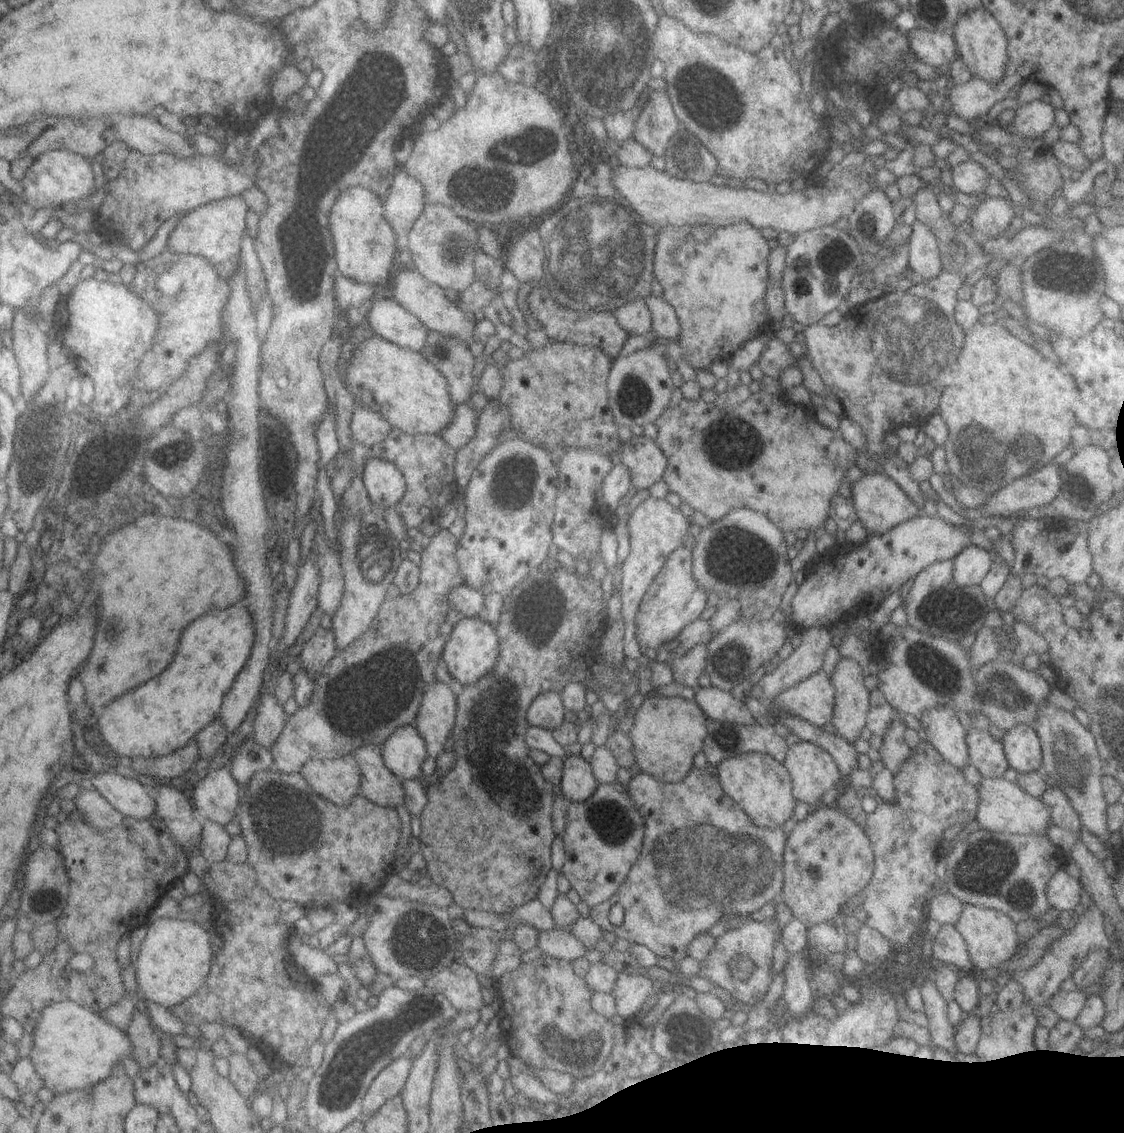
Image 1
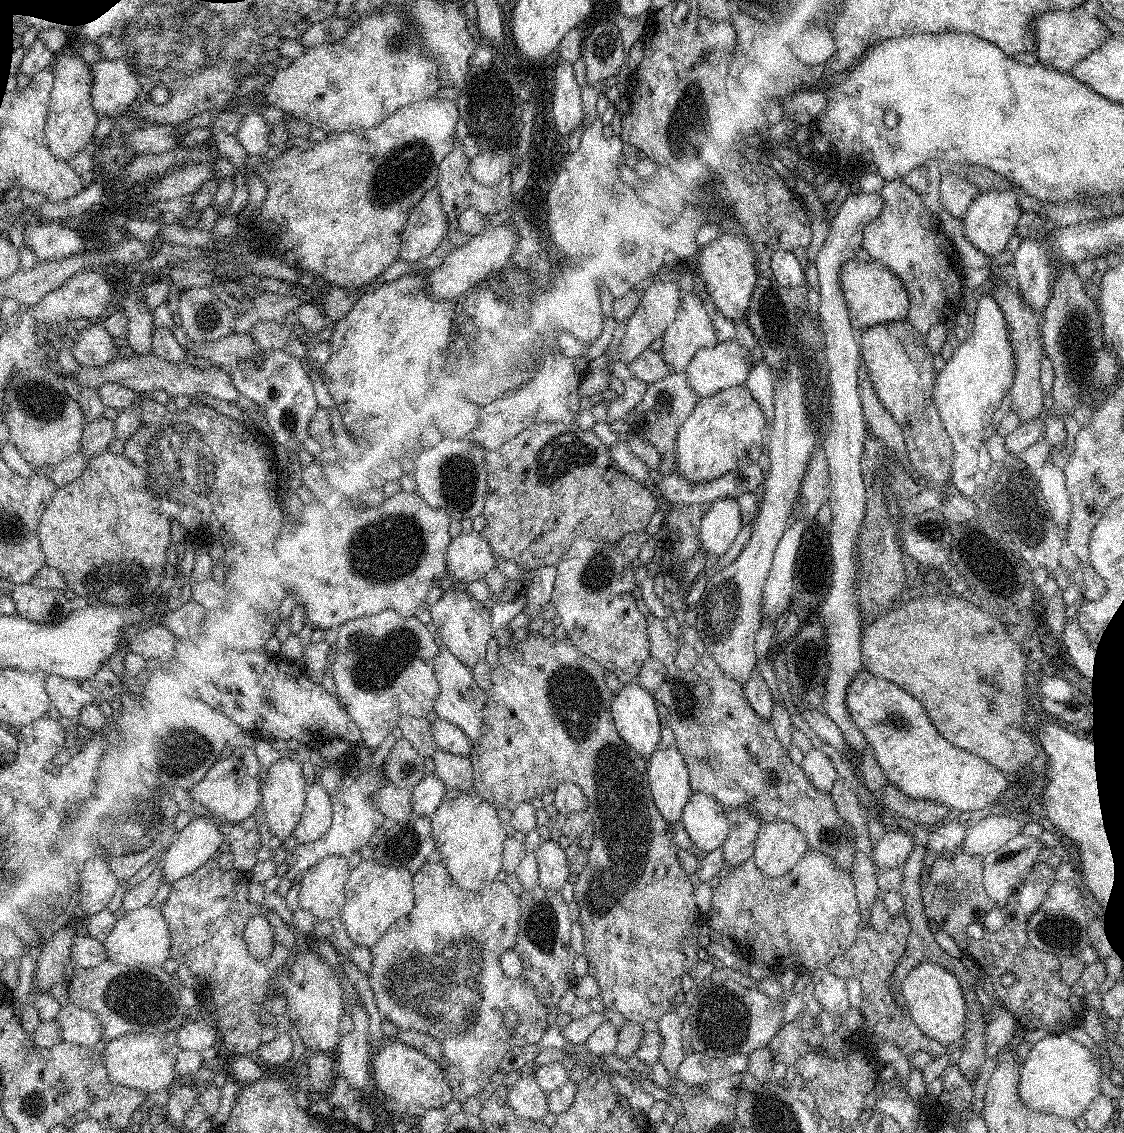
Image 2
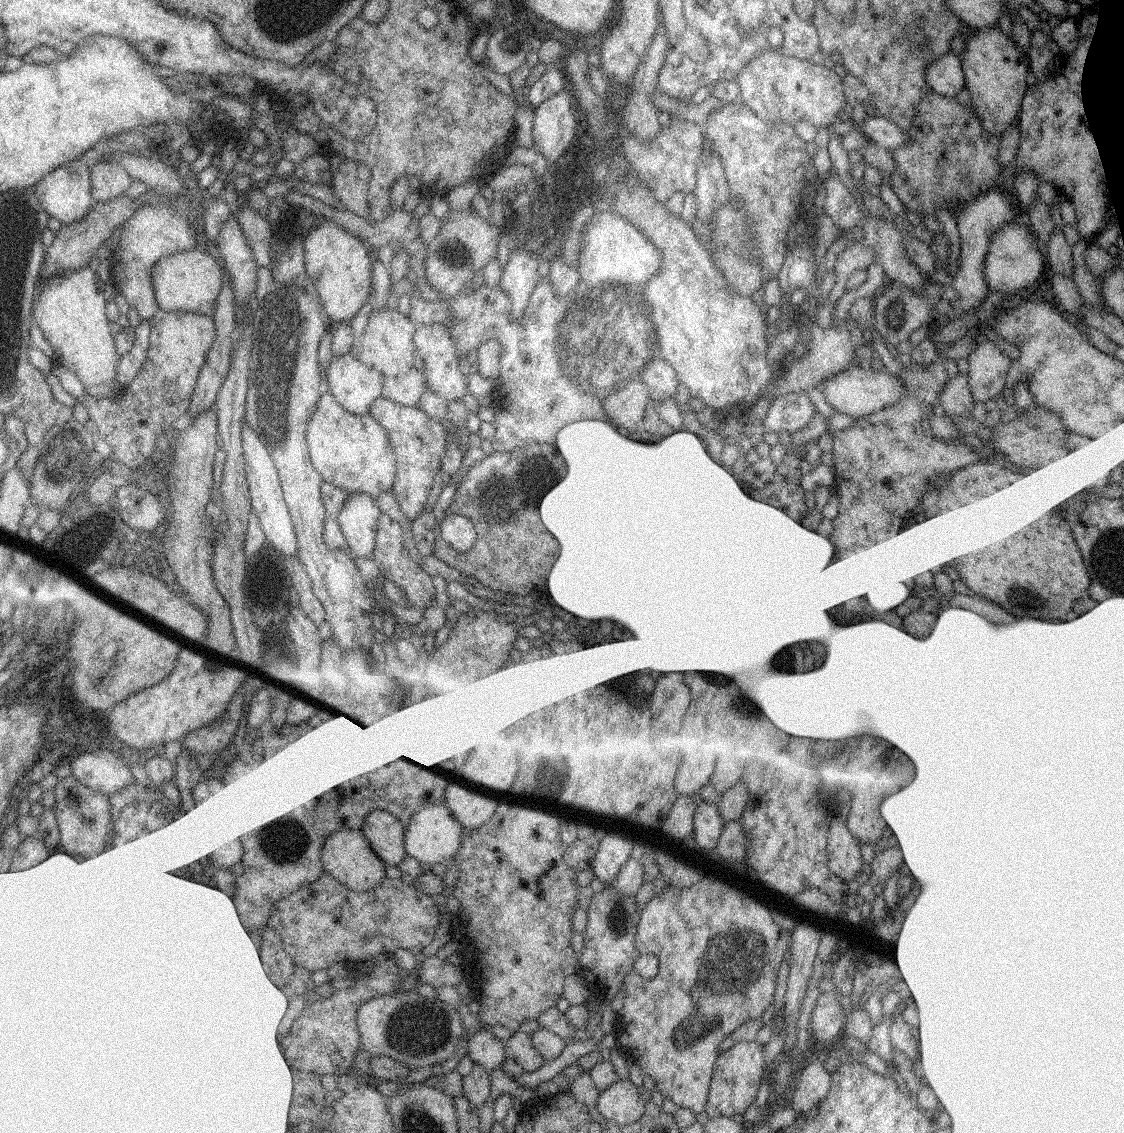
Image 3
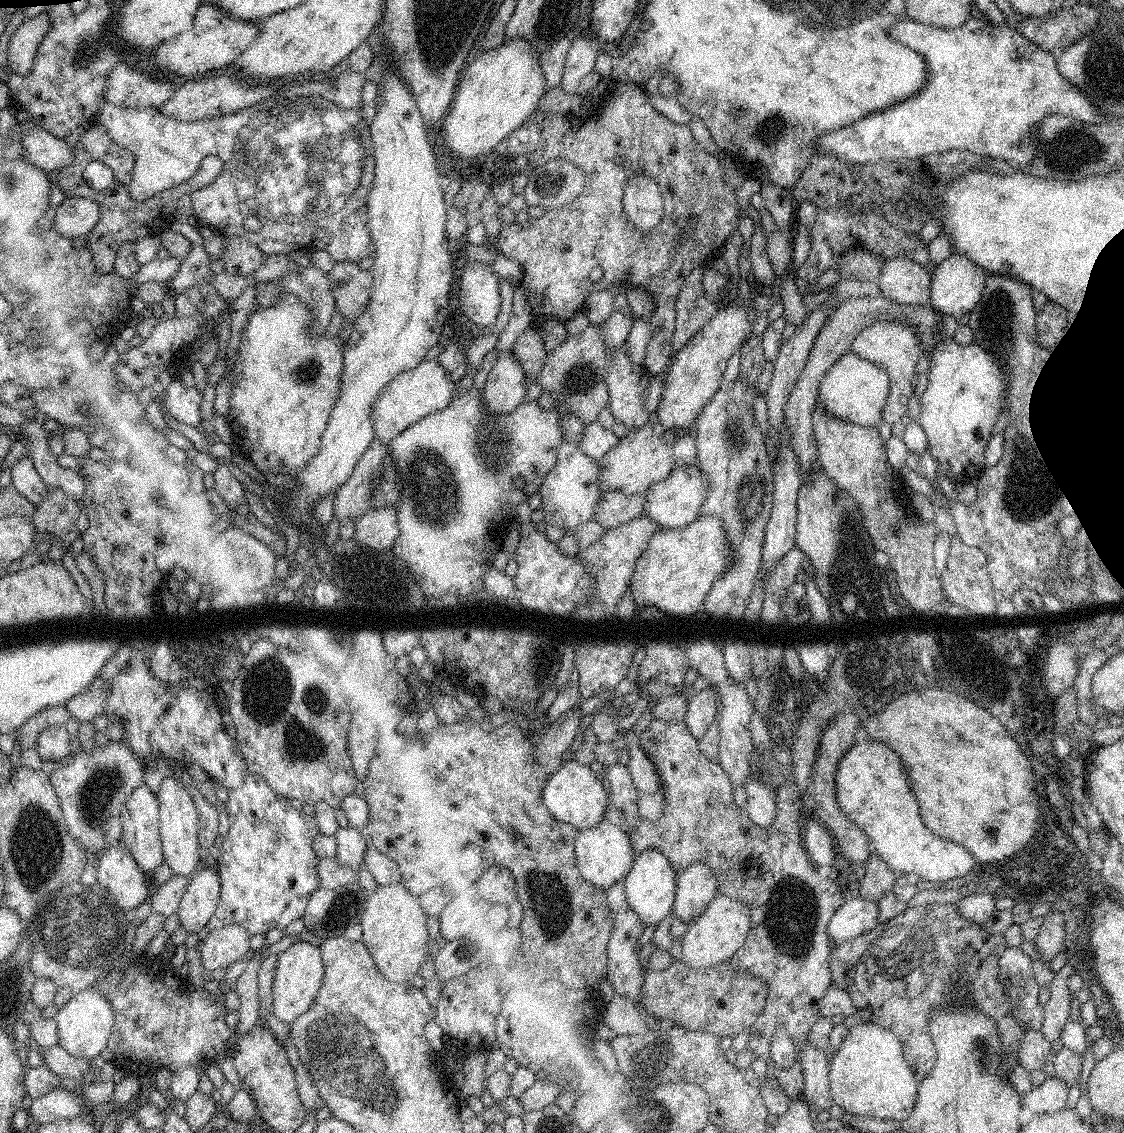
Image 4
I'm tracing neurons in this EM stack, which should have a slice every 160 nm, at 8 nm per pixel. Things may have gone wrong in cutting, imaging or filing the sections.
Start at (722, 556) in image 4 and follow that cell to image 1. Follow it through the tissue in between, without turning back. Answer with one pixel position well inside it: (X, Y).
(412, 394)

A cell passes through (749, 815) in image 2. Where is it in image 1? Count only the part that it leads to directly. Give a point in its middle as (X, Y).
(380, 784)

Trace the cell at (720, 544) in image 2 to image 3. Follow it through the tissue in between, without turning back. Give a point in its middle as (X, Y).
(360, 521)

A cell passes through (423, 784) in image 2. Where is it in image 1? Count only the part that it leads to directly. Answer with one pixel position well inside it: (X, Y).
(717, 705)

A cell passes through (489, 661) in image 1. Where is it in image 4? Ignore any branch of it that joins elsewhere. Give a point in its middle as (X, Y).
(570, 794)

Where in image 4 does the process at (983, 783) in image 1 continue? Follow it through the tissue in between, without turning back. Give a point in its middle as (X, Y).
(83, 1025)

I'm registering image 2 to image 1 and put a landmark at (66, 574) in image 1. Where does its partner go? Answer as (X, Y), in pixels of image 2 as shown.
(1014, 642)

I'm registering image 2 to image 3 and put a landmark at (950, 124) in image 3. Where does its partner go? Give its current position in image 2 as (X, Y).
(131, 124)

